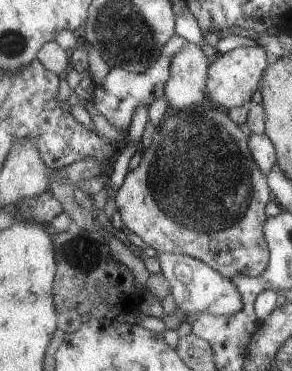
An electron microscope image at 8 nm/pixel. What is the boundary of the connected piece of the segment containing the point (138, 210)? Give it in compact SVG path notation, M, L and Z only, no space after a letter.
M207 103L204 107L194 108L194 110L180 109L179 112L178 110L172 110L166 120L162 122L162 125L156 128L150 146L142 151L142 160L139 166L128 172L123 185L117 191L118 224L125 231L135 233L147 245L156 251L160 251L160 253L173 253L202 260L202 262L206 262L208 266L212 266L217 272L232 280L234 276L258 277L263 274L270 263L271 252L265 228L269 220L268 214L266 214L266 206L272 200L273 192L266 174L262 172L252 155L249 136L250 133L245 127L232 121L226 109L215 106L213 103Z

